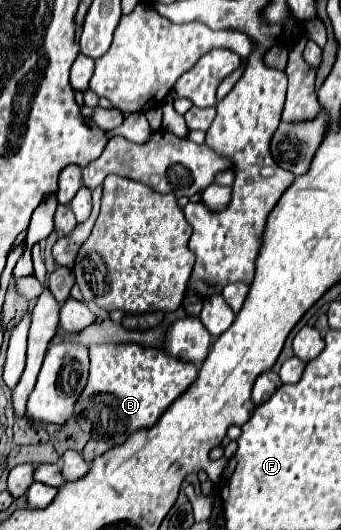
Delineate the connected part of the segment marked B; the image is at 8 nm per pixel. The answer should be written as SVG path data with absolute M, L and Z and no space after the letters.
M95 344L89 346L89 358L91 358L91 370L87 386L83 388L79 400L75 402L75 414L77 424L83 432L89 432L91 438L107 440L111 446L121 444L141 428L151 428L159 416L167 410L167 406L181 396L189 384L197 378L197 366L191 362L181 362L177 358L167 356L159 348L145 348L141 344Z

